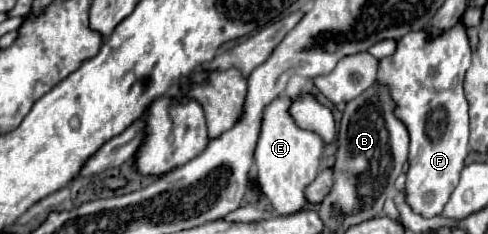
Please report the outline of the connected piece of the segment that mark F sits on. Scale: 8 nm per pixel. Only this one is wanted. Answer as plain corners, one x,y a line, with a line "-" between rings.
459,19
451,29
441,31
437,37
431,37
427,29
407,33
397,39
397,49
393,55
379,61
377,85
389,89
395,103
395,117
407,127
411,145
409,145
409,171
407,171
407,203
413,211
423,217
435,217
443,211
453,189
457,187
459,173
465,165
469,153
469,113
467,99
463,95
463,79
471,65
471,47
467,37
467,27

